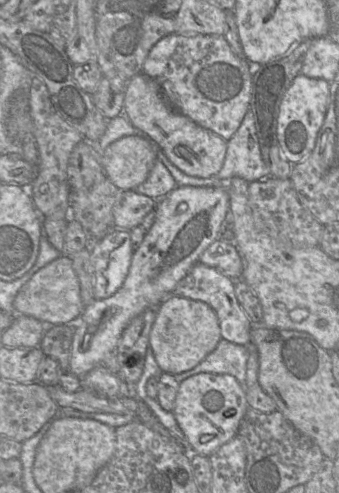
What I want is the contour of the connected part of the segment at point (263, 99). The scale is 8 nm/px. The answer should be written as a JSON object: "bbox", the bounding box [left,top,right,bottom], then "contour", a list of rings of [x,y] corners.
{"bbox":[251,40,313,179],"contour":[[[306,40],[297,45],[284,57],[266,64],[251,64],[251,107],[254,115],[255,129],[262,159],[270,170],[270,176],[280,179],[290,178],[293,164],[282,154],[277,138],[277,119],[282,98],[294,78],[300,74],[305,55],[313,40]]]}

